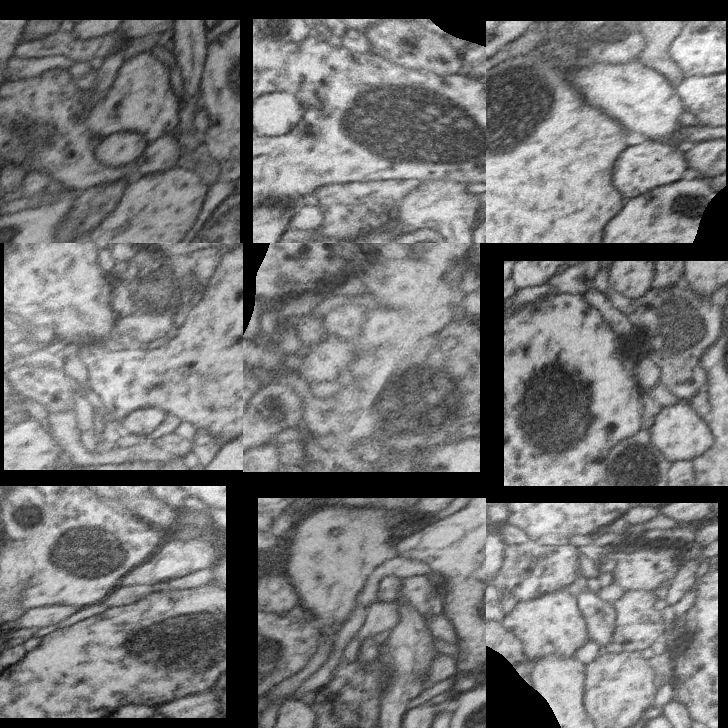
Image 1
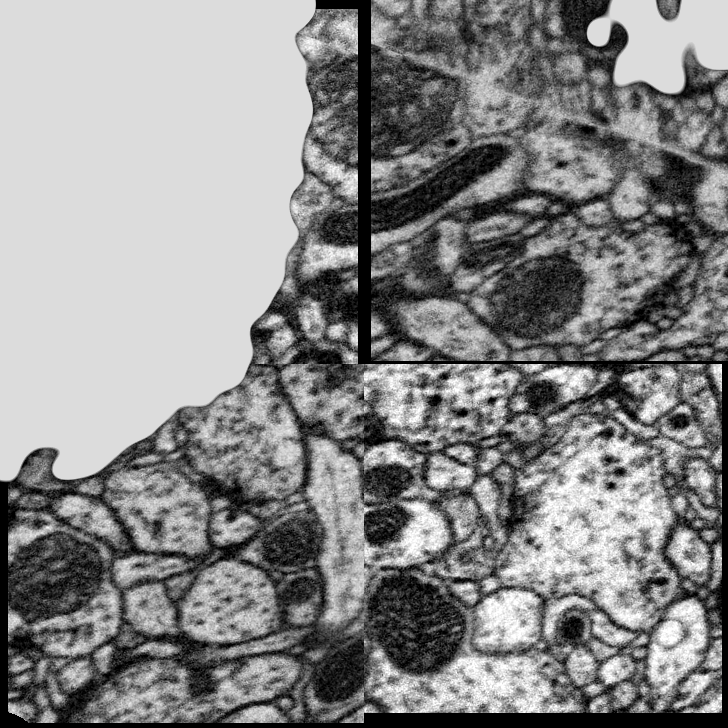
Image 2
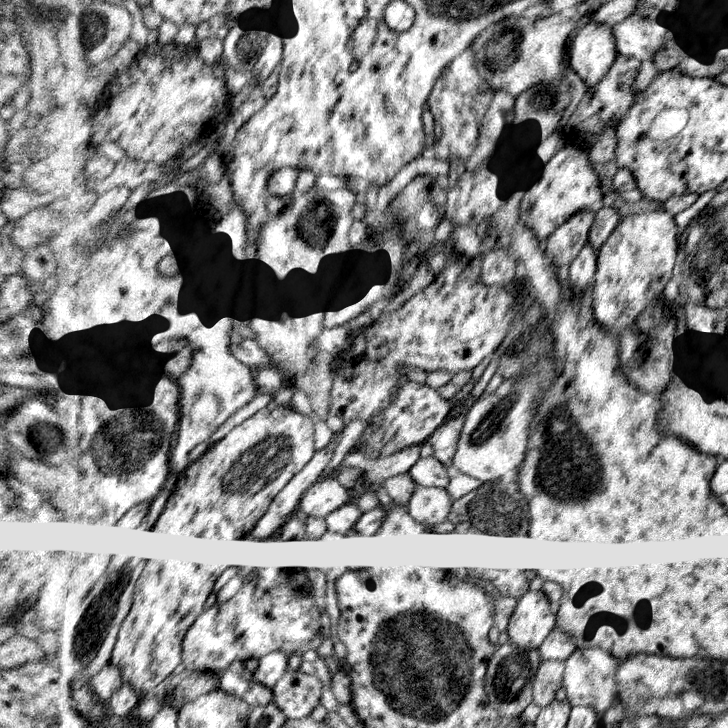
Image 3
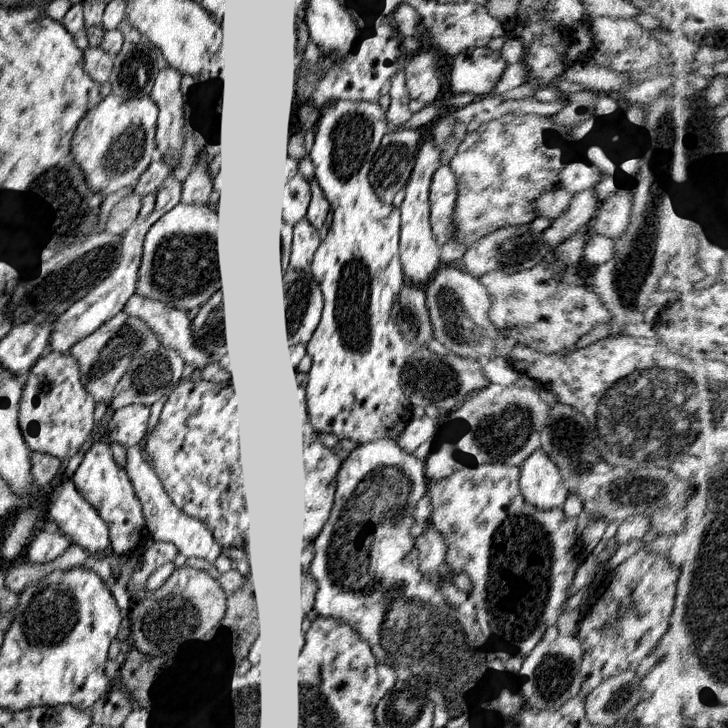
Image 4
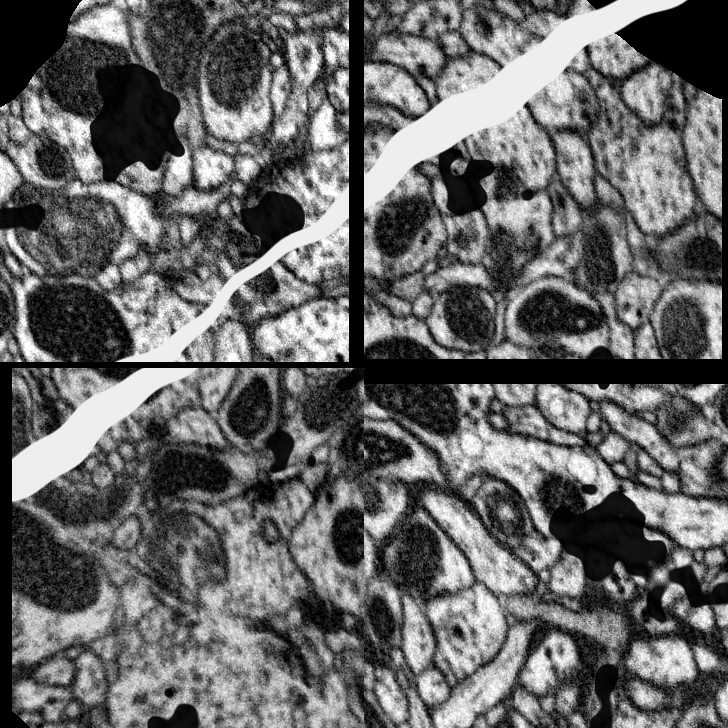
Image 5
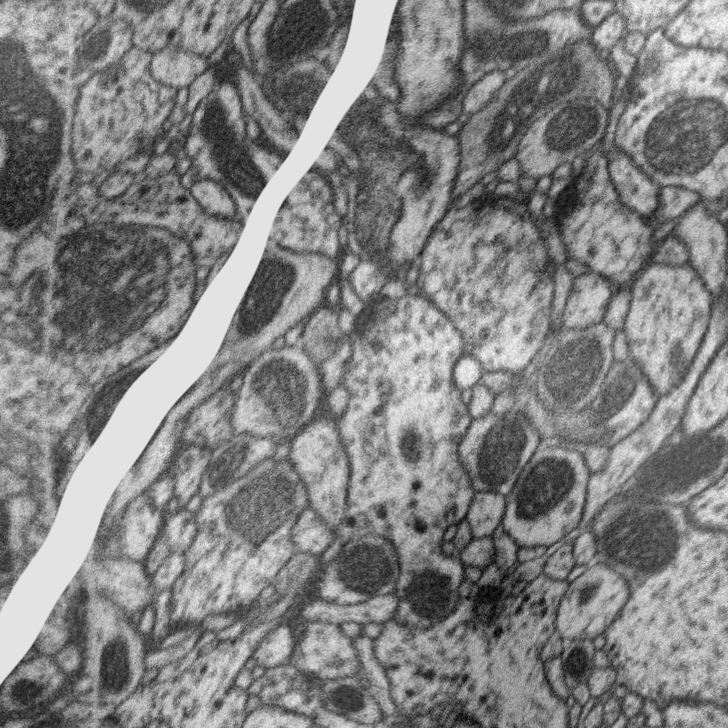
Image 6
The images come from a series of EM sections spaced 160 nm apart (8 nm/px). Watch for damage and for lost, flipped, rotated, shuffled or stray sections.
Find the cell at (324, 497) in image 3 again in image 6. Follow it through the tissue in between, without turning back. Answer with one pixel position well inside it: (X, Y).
(313, 534)

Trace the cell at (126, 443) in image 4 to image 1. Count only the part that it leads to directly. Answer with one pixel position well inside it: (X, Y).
(120, 149)

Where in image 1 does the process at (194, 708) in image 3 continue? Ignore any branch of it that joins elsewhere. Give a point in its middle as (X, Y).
(552, 625)

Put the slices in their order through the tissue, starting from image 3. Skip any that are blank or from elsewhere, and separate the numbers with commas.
3, 1, 2, 6, 4, 5

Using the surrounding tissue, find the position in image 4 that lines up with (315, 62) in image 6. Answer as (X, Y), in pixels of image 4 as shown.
(403, 667)

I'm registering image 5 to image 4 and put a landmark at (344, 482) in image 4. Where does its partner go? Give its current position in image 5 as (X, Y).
(280, 267)

